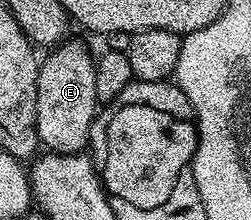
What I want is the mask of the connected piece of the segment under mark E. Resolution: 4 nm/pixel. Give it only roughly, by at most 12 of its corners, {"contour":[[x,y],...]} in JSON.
{"contour":[[68,38],[42,57],[39,143],[74,156],[97,115],[96,57]]}

